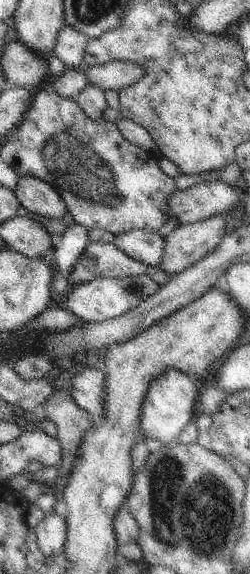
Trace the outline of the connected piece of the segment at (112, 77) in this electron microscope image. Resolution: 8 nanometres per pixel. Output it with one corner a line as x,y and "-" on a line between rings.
113,61
85,69
85,77
91,85
103,90
119,91
137,83
145,75
145,67
129,61

